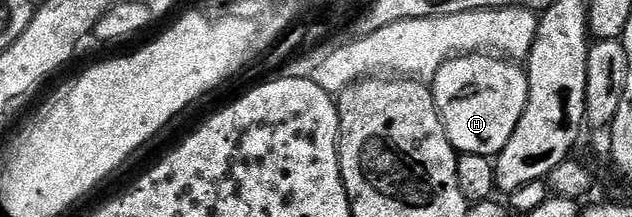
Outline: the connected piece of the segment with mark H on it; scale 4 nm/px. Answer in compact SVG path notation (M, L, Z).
M464 54L451 58L430 79L429 89L439 118L443 121L443 131L451 147L460 155L476 154L488 159L498 156L505 144L509 144L509 136L513 136L513 128L517 128L517 120L521 120L527 103L527 75L524 67L490 54Z

